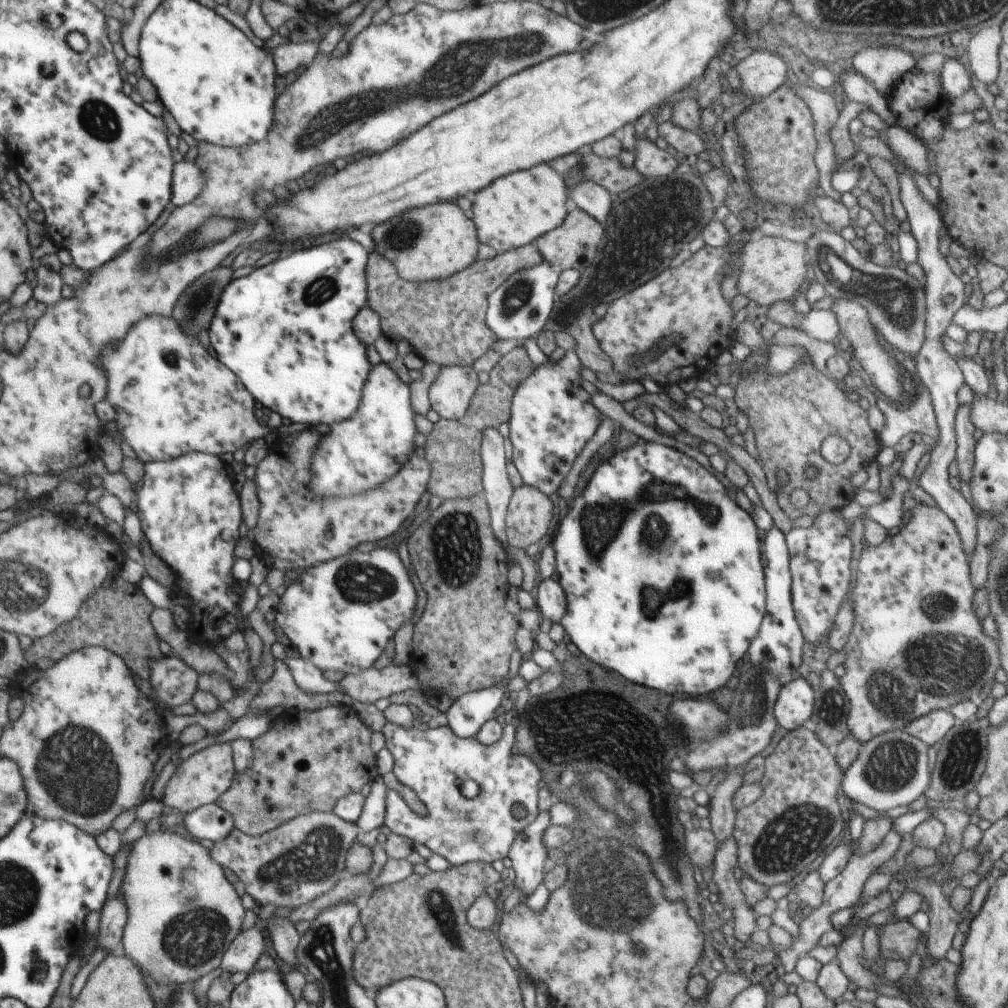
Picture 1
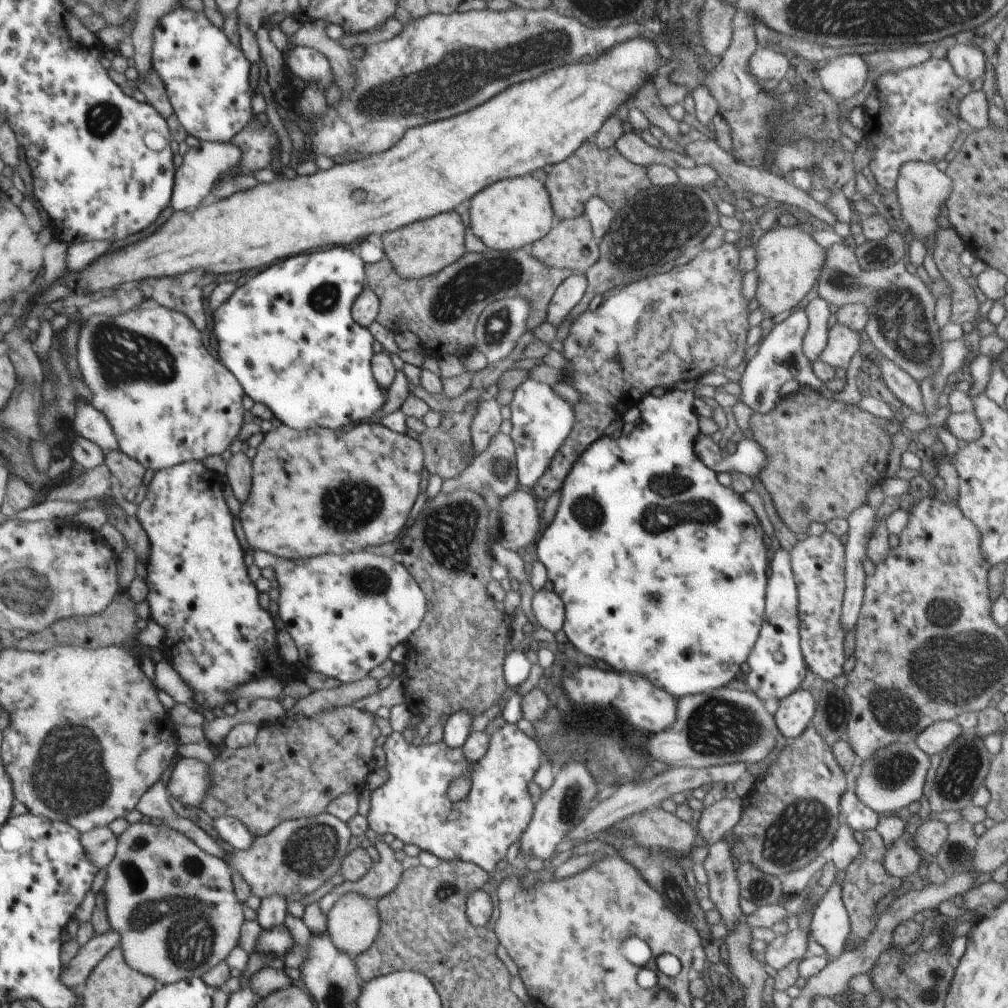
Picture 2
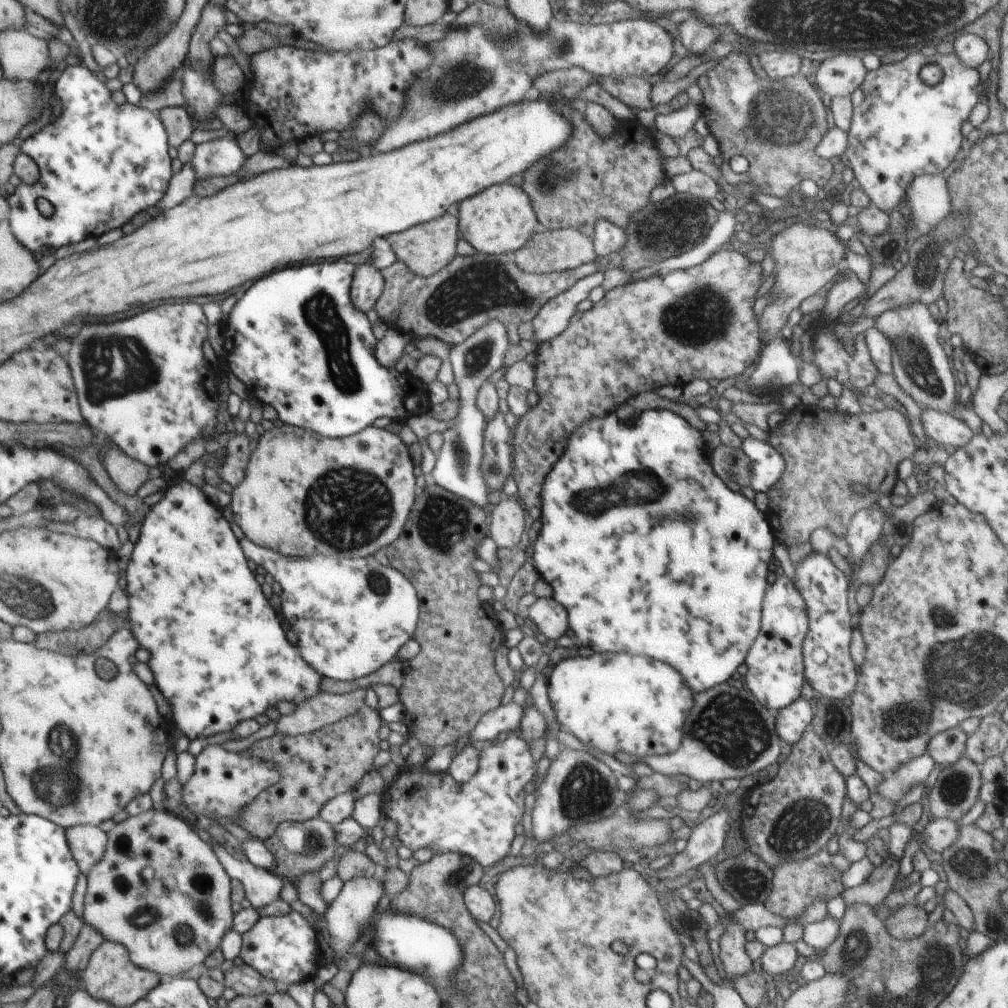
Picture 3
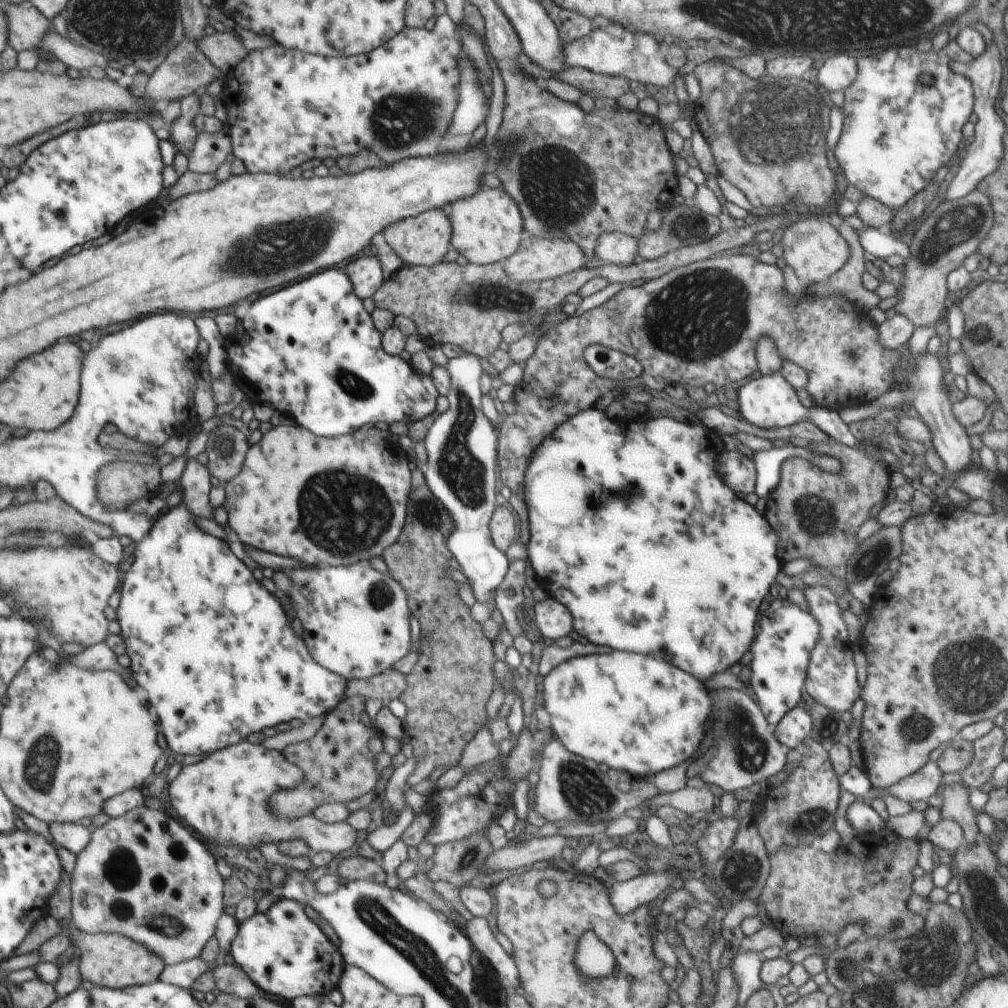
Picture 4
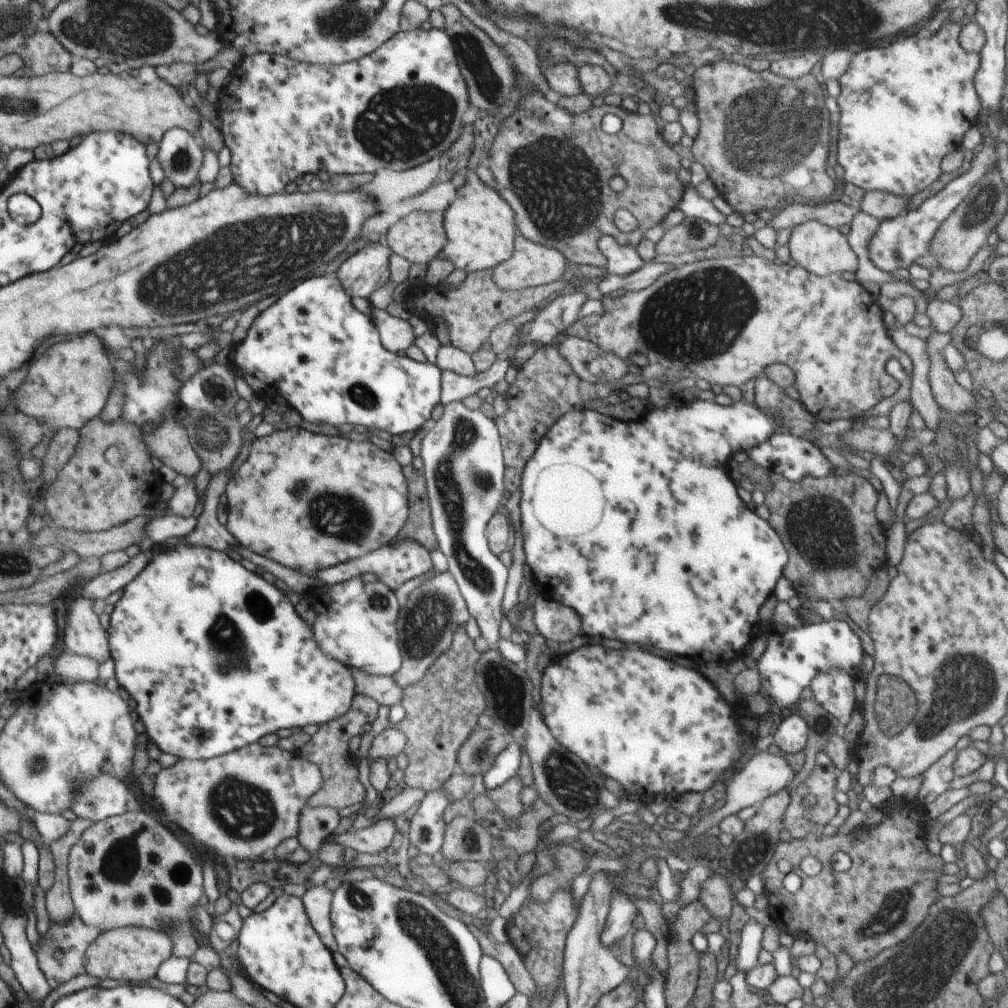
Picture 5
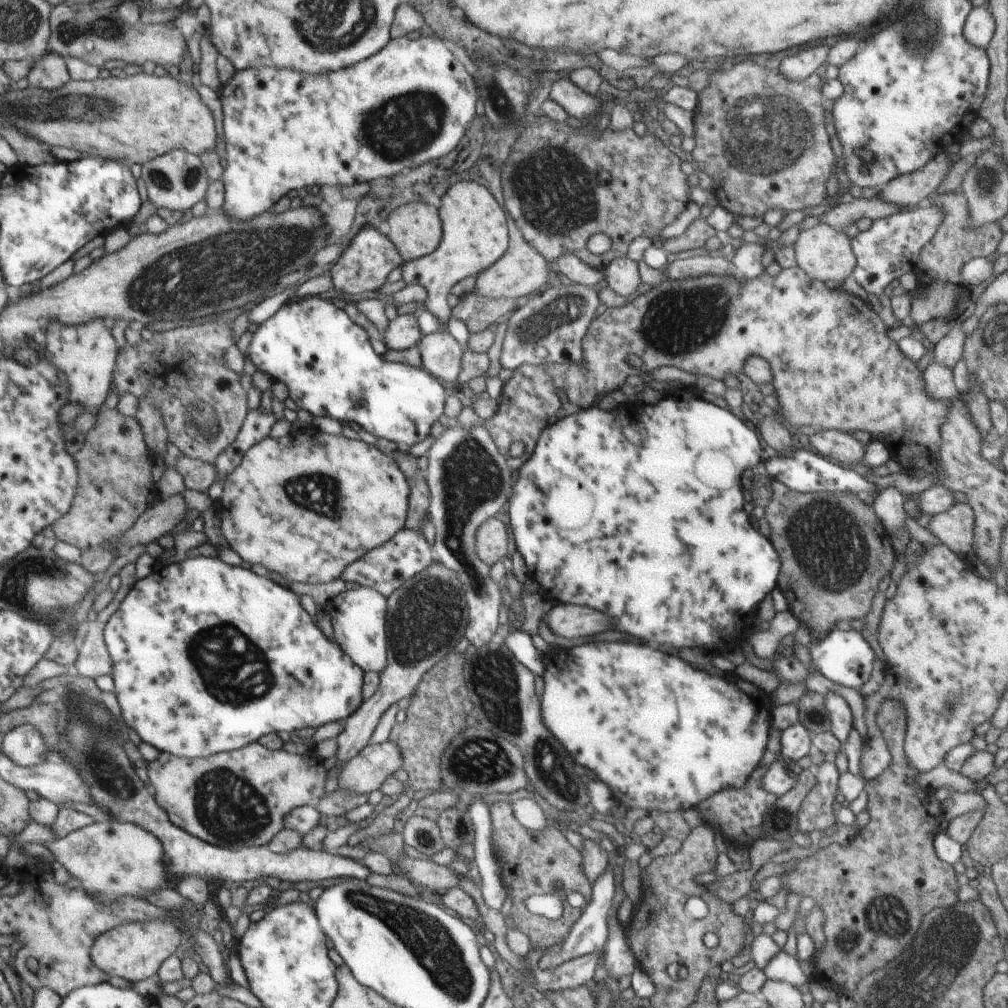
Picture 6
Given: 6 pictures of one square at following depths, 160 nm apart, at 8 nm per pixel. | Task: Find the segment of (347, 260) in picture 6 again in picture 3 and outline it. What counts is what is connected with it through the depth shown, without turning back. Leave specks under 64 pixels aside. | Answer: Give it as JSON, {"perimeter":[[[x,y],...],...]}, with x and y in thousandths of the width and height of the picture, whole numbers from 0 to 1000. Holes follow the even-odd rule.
{"perimeter":[[[369,261],[354,263],[348,282],[349,302],[359,310],[371,306],[373,298],[380,292],[382,278],[378,268]]]}

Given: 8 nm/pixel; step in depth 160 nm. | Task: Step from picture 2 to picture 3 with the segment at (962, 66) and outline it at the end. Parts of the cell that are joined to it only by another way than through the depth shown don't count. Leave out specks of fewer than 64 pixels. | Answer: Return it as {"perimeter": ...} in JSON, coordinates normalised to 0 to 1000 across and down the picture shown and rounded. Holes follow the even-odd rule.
{"perimeter":[[[951,32],[946,40],[946,54],[958,67],[970,68],[982,56],[979,37]]]}

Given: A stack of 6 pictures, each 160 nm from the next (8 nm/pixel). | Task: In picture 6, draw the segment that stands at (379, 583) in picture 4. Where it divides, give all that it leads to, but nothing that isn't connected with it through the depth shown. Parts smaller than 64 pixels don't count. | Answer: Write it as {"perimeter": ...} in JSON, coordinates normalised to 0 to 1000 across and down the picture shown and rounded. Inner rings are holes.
{"perimeter":[[[357,582],[342,585],[324,599],[323,605],[329,607],[328,618],[332,637],[337,643],[362,666],[377,668],[384,661],[384,593],[374,585]]]}

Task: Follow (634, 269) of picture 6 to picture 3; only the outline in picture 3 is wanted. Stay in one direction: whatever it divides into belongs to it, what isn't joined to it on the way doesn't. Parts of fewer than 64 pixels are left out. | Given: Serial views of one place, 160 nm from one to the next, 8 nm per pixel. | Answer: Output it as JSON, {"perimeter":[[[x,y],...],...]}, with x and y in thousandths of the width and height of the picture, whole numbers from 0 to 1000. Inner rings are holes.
{"perimeter":[[[593,217],[589,228],[588,247],[594,258],[601,259],[604,252],[613,251],[621,242],[621,229],[603,217]]]}

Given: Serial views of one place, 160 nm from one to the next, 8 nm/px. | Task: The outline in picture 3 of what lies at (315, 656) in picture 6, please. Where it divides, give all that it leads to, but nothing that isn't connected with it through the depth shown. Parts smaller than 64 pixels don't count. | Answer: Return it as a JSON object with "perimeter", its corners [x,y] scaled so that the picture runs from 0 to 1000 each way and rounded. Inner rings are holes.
{"perimeter":[[[185,475],[179,480],[164,486],[164,492],[151,502],[143,516],[139,532],[132,542],[126,564],[124,565],[123,584],[127,590],[127,611],[131,631],[139,638],[139,643],[149,647],[149,654],[145,658],[151,666],[153,679],[166,706],[172,713],[173,722],[177,729],[183,729],[188,736],[193,732],[202,735],[206,730],[230,725],[236,717],[254,712],[256,708],[265,708],[267,703],[274,702],[276,696],[284,694],[293,700],[309,693],[319,687],[320,671],[299,650],[296,640],[291,640],[285,634],[285,628],[280,624],[280,619],[268,600],[268,596],[260,588],[259,580],[254,576],[252,567],[246,563],[244,551],[240,548],[236,534],[230,529],[226,517],[221,513],[220,506],[211,501],[196,482],[188,480]]]}

